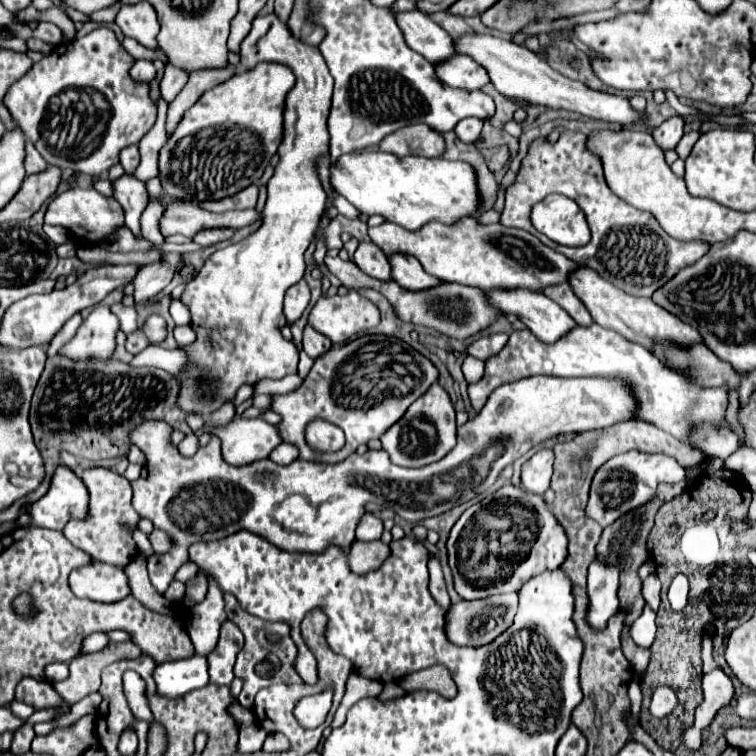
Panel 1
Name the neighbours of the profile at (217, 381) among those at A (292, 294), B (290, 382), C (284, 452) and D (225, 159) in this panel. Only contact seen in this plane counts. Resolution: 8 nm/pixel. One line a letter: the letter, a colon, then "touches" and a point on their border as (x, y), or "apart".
A: touches (283, 301)
B: touches (273, 379)
C: apart
D: touches (285, 98)

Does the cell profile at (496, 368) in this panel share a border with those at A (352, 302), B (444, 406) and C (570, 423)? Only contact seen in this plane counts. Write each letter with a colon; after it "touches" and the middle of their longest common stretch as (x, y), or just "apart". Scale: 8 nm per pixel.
A: apart
B: apart
C: touches (569, 377)

